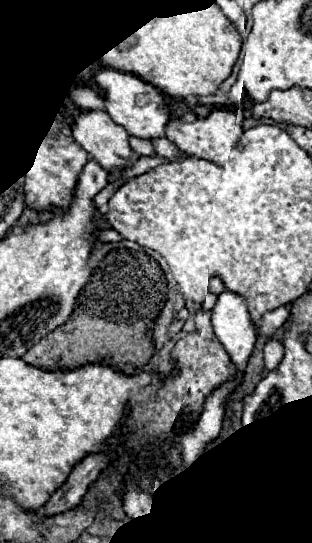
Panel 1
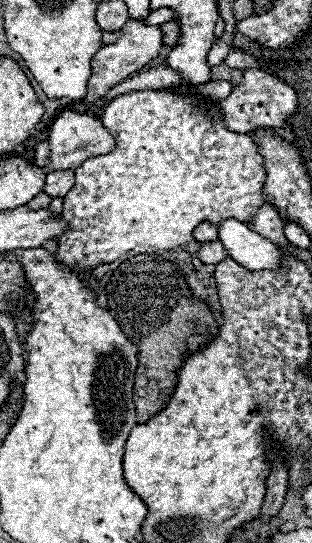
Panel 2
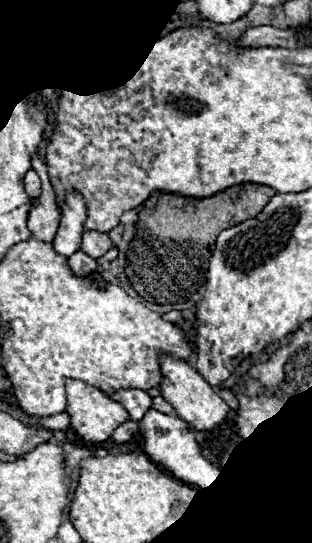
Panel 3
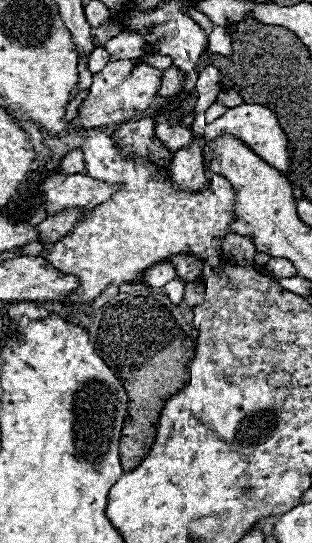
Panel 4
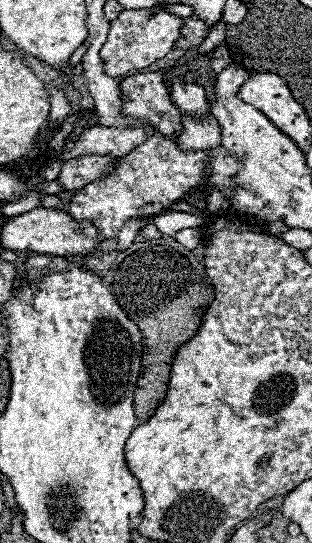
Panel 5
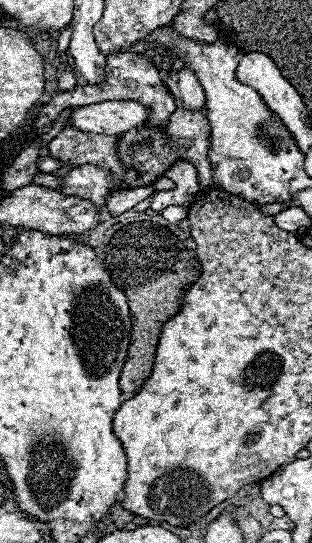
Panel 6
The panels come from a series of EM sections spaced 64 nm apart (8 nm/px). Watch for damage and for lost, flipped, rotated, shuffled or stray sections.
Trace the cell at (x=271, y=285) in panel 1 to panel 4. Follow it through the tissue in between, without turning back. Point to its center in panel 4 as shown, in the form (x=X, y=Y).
(x=148, y=221)

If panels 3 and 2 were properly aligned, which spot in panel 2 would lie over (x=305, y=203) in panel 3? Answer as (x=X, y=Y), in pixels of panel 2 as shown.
(x=112, y=438)

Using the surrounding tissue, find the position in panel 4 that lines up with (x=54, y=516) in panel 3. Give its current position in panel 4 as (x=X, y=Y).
(x=7, y=96)

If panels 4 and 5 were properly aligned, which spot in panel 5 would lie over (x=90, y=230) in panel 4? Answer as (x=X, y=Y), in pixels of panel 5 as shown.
(x=104, y=181)

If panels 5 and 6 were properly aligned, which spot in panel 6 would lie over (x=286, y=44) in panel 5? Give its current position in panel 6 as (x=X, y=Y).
(x=280, y=25)

